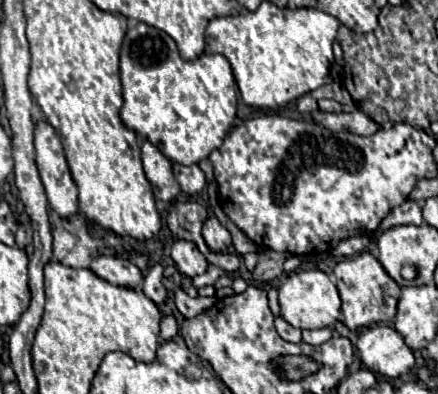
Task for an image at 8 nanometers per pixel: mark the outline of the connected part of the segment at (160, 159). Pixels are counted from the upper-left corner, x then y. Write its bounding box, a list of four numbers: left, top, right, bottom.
[142,140,180,202]

